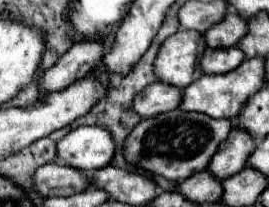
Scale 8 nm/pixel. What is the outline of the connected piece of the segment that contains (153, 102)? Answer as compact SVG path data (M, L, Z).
M153 82L137 94L133 108L143 118L153 118L157 114L179 108L183 100L183 90L165 82Z

